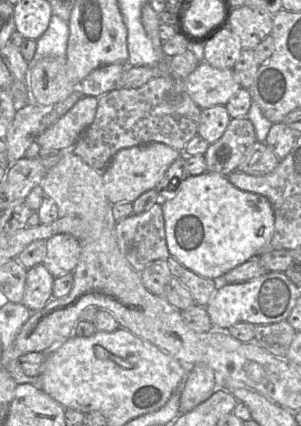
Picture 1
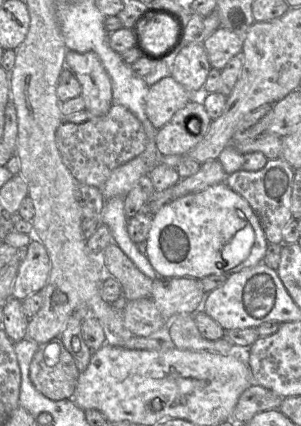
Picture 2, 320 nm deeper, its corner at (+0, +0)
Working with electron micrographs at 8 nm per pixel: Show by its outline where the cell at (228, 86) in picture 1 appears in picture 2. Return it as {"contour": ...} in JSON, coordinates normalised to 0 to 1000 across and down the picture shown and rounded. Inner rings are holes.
{"contour":[[[551,178],[495,202],[485,225],[488,272],[508,296],[528,303],[648,228],[648,218],[588,192],[571,178]]]}

